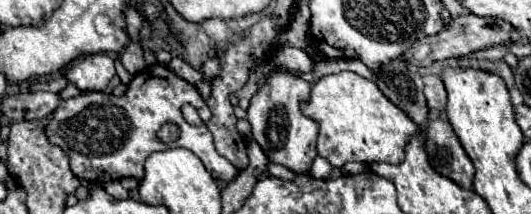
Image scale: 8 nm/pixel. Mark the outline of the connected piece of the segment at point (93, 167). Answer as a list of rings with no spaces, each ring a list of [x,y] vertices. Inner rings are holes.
[[[151,64],[133,76],[123,96],[113,96],[107,92],[83,92],[75,98],[61,100],[61,106],[53,110],[45,134],[51,144],[65,150],[69,156],[71,172],[87,182],[113,182],[121,178],[143,178],[143,164],[149,154],[157,150],[167,150],[171,144],[161,144],[157,140],[157,130],[165,122],[175,122],[181,128],[181,148],[191,150],[207,168],[215,180],[231,182],[237,174],[235,166],[219,156],[213,146],[211,132],[205,122],[211,118],[207,102],[201,98],[199,90],[179,78],[173,70],[163,64]],[[191,104],[197,108],[203,124],[191,126],[181,114],[181,106]]]

